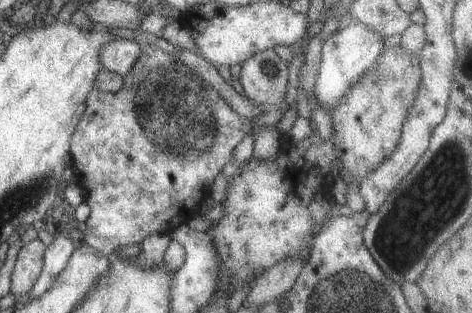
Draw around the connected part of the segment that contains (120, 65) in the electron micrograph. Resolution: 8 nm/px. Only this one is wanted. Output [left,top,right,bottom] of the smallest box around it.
[101,40,142,76]

